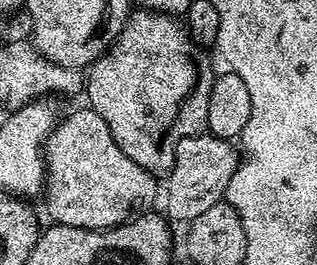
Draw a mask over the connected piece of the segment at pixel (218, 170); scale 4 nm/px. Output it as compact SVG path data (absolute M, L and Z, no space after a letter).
M208 131L182 139L182 143L178 143L174 167L156 186L155 212L172 223L190 223L198 219L202 211L221 204L230 187L230 179L234 179L234 171L242 160L235 148L237 146L231 140L213 136Z

